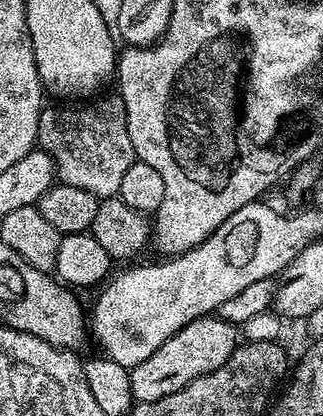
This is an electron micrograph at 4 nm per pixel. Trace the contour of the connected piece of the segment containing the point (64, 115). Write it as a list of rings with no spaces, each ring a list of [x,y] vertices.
[[[113,96],[114,98],[102,98],[99,97],[97,100],[99,102],[94,102],[91,106],[82,106],[77,110],[77,105],[74,104],[66,104],[66,106],[61,110],[58,106],[50,106],[47,105],[45,109],[43,109],[42,115],[40,116],[40,124],[38,125],[38,141],[37,145],[41,147],[41,149],[45,150],[47,154],[49,154],[50,159],[54,161],[54,168],[57,174],[57,177],[61,179],[65,185],[75,186],[76,188],[84,188],[88,192],[92,192],[93,194],[97,194],[99,199],[108,198],[114,195],[117,195],[118,189],[120,188],[120,180],[124,180],[124,172],[128,172],[128,168],[132,163],[135,162],[134,157],[134,145],[132,144],[132,136],[128,136],[128,124],[126,123],[126,108],[122,103],[121,97]]]

